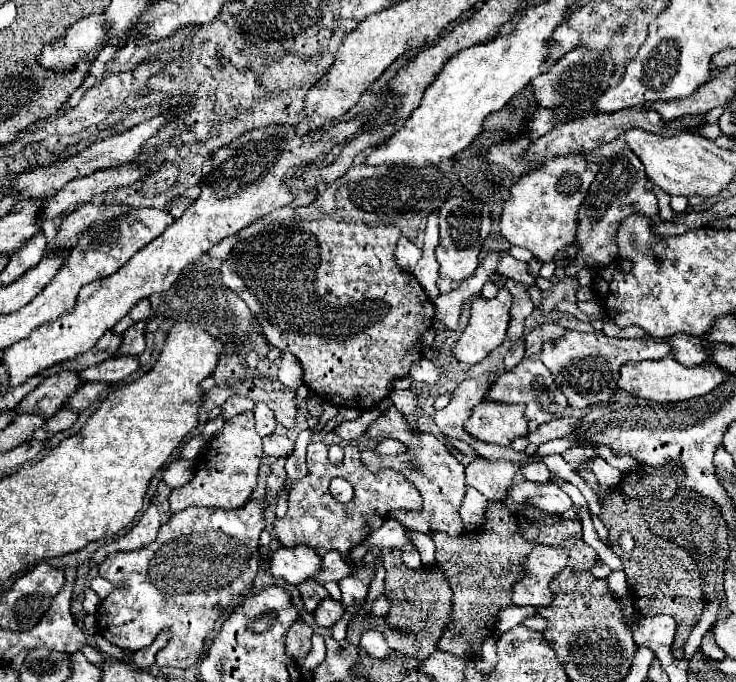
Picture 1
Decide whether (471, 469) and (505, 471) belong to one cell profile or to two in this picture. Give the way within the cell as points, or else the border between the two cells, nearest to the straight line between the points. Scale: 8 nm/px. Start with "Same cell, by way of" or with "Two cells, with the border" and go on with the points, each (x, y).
Same cell, by way of (488, 468)

